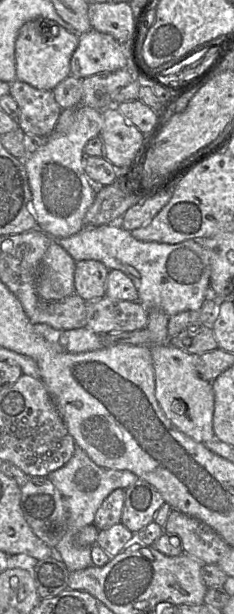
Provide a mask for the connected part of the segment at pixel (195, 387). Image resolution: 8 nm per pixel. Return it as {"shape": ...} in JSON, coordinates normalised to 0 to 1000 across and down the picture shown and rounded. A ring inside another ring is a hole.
{"shape":[[[722,559],[641,562],[641,572],[662,611],[662,645],[705,678],[765,702],[838,720],[876,723],[915,715],[915,638],[902,622],[846,611],[846,578],[808,577]]]}

